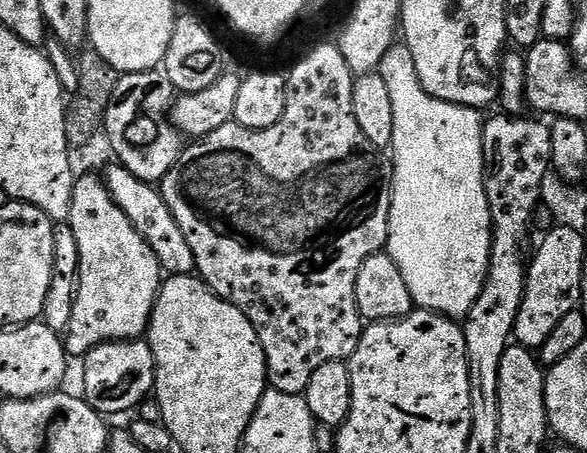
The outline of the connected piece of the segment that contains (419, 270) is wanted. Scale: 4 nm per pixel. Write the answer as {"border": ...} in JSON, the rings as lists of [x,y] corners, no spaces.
{"border":[[[393,44],[382,56],[379,74],[386,80],[390,101],[394,103],[394,136],[390,147],[392,199],[388,221],[386,253],[398,264],[413,303],[419,309],[433,310],[445,318],[467,318],[474,300],[488,278],[492,251],[492,217],[484,187],[484,123],[481,111],[430,96],[418,80],[414,56],[403,44]]]}

